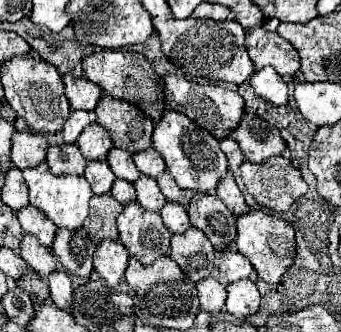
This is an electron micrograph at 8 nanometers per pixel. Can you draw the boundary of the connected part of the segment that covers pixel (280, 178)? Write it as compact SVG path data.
M272 156L262 164L244 162L240 166L248 194L264 208L286 212L296 198L308 192L300 170L282 156Z

